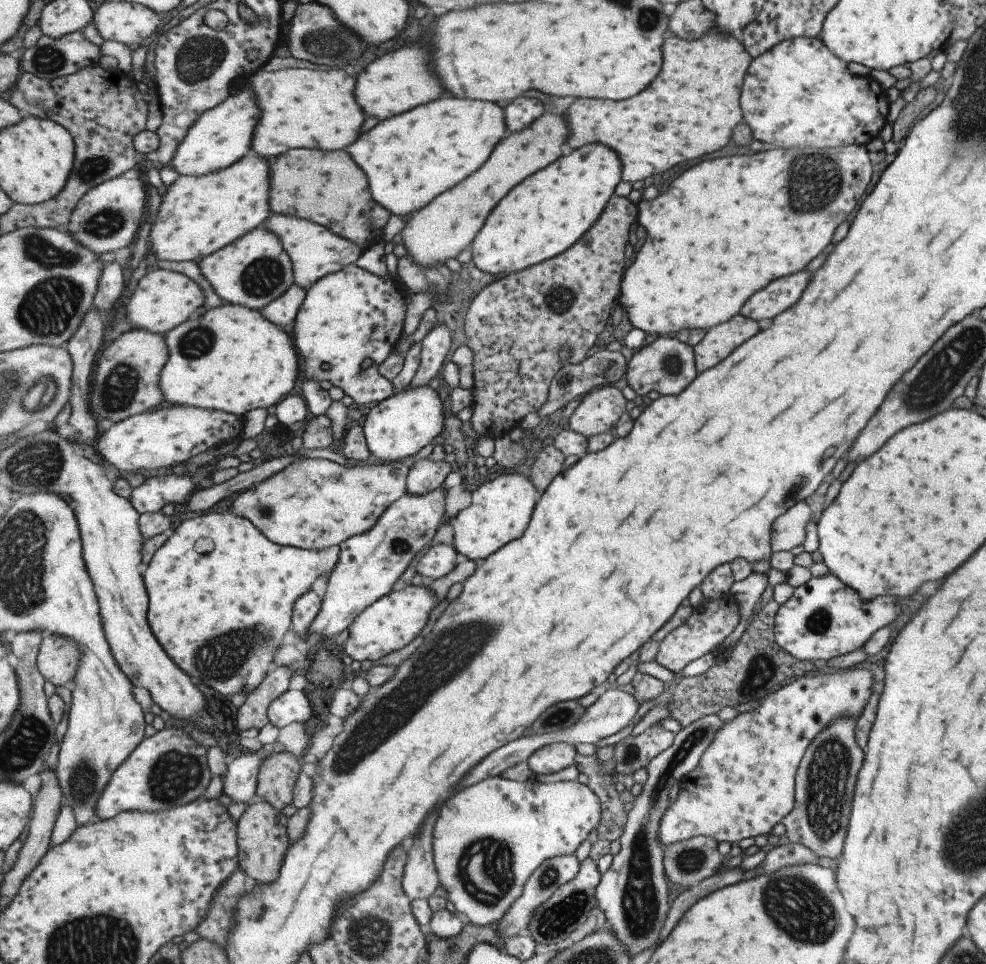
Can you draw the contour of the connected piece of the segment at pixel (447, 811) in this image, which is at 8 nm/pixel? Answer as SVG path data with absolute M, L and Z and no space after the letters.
M495 777L461 790L441 808L432 842L447 899L471 923L499 922L535 870L546 860L575 854L601 824L602 812L596 792L578 781L521 782Z

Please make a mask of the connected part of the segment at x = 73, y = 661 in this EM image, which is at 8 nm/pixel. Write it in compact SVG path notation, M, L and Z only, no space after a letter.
M51 633L41 643L38 665L46 680L63 686L78 674L83 655L76 640Z

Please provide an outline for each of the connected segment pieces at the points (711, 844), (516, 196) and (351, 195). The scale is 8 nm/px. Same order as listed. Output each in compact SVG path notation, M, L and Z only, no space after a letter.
M697 835L684 841L668 844L663 851L662 867L664 877L677 886L686 886L684 890L674 900L668 908L665 922L660 930L659 941L662 941L669 931L675 926L675 923L681 918L681 915L696 901L703 896L717 890L718 888L739 882L743 876L744 870L733 867L732 869L717 871L721 865L723 856L717 851L717 842L709 837Z
M591 143L568 150L559 160L523 180L487 217L473 242L472 260L497 278L534 267L574 246L598 222L614 198L624 164L609 145Z
M294 149L273 160L270 160L275 168L272 170L275 190L270 196L272 212L315 221L355 241L363 250L382 240L383 228L391 213L374 199L367 174L355 164L349 152Z

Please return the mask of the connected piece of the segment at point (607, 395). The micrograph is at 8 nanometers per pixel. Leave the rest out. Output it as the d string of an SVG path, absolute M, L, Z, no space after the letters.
M607 385L582 397L569 418L570 428L590 438L609 432L622 418L627 398L617 386Z

